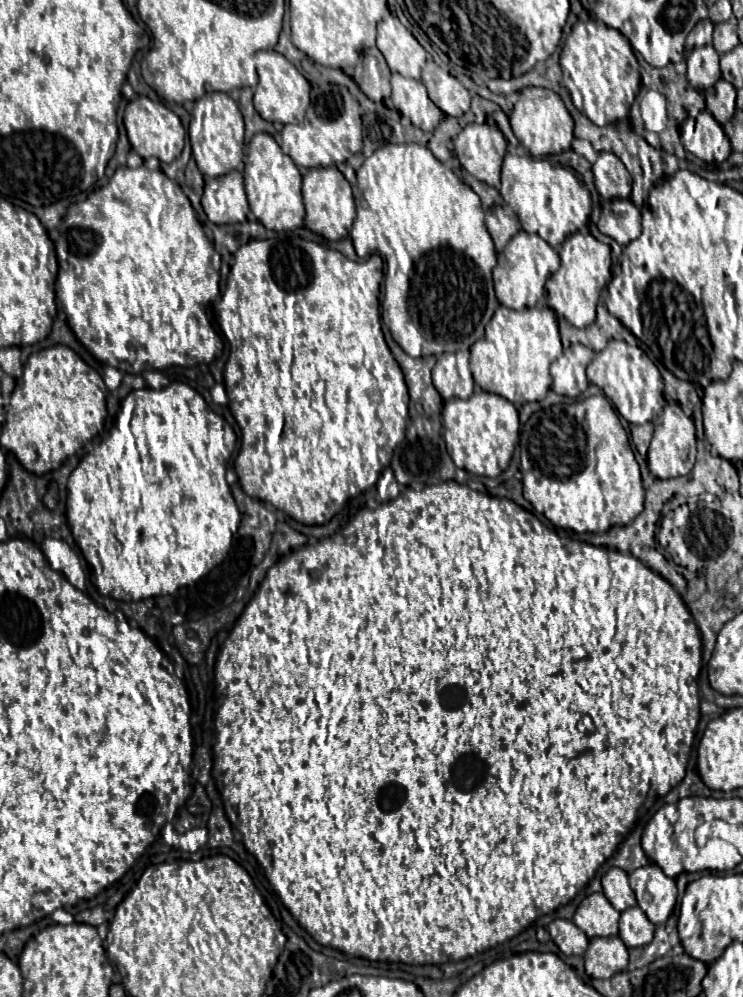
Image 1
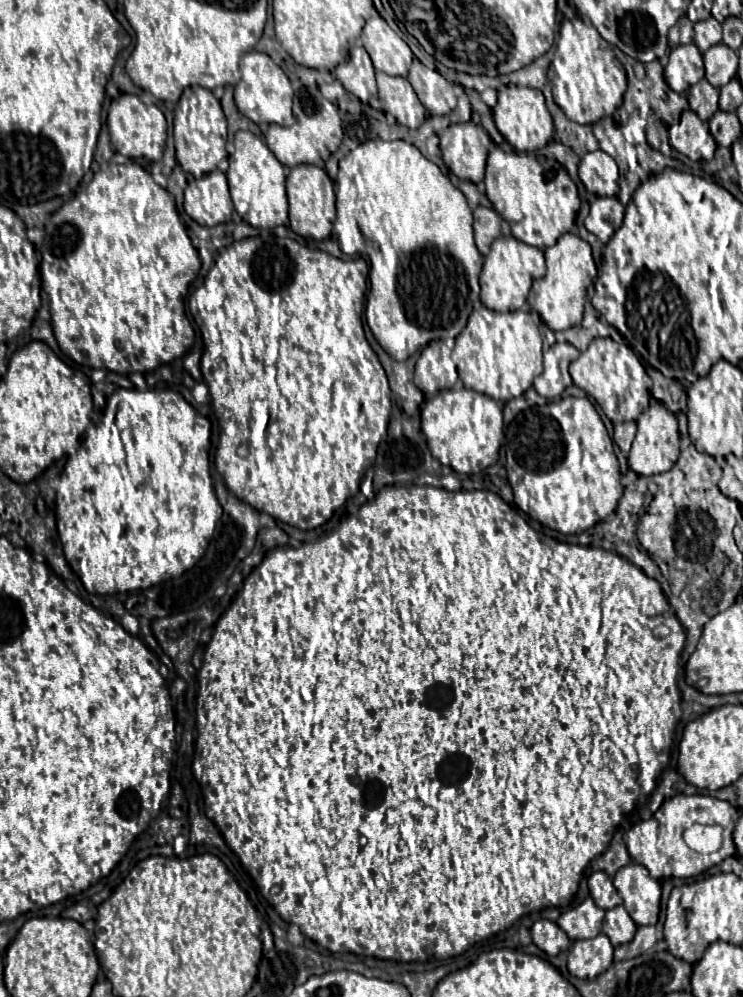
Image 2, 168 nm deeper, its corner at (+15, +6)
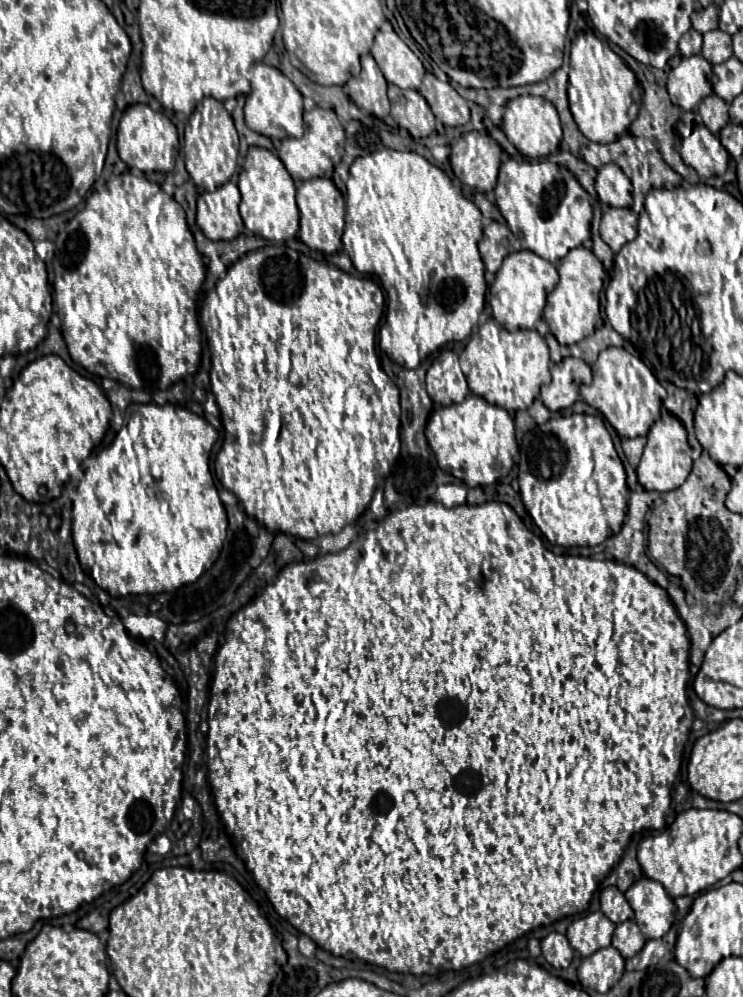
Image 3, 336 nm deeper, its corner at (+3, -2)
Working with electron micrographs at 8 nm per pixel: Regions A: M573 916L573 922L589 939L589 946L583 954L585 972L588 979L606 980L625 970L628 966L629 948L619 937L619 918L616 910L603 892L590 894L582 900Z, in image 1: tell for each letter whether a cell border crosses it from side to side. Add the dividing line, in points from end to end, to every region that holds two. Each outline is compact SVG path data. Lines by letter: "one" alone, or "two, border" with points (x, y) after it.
A: two, border (618, 935), (591, 937), (589, 939)

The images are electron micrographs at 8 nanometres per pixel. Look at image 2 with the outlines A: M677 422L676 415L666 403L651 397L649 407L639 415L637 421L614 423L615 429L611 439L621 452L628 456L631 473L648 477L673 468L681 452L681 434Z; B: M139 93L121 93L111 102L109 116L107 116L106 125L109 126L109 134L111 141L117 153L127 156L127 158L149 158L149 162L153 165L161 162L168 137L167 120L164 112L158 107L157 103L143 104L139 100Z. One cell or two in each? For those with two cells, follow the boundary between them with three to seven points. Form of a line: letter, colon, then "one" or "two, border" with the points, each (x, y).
A: two, border (636, 421), (636, 432), (628, 455)
B: one

